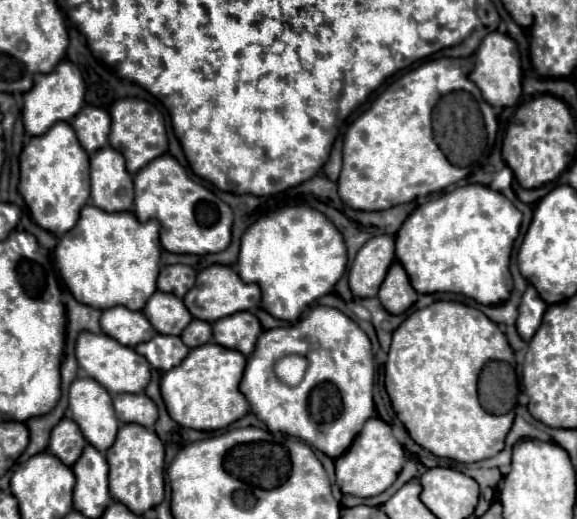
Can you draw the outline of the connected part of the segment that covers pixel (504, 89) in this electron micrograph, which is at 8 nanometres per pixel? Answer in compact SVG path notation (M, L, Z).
M499 31L489 33L477 53L475 53L475 69L469 75L471 81L481 89L483 99L491 103L493 107L511 107L521 97L521 61L519 61L519 49L517 43Z

